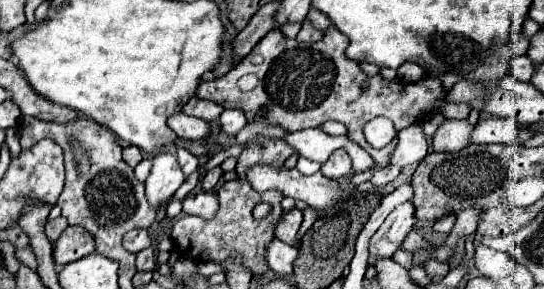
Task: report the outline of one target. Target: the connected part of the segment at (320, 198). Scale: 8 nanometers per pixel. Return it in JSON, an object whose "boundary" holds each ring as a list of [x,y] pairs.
{"boundary":[[[251,166],[247,170],[249,184],[257,192],[279,190],[283,196],[307,202],[311,208],[331,208],[339,200],[349,198],[347,192],[335,180],[325,178],[321,172],[313,176],[301,174],[297,168],[275,168],[275,166]]]}

